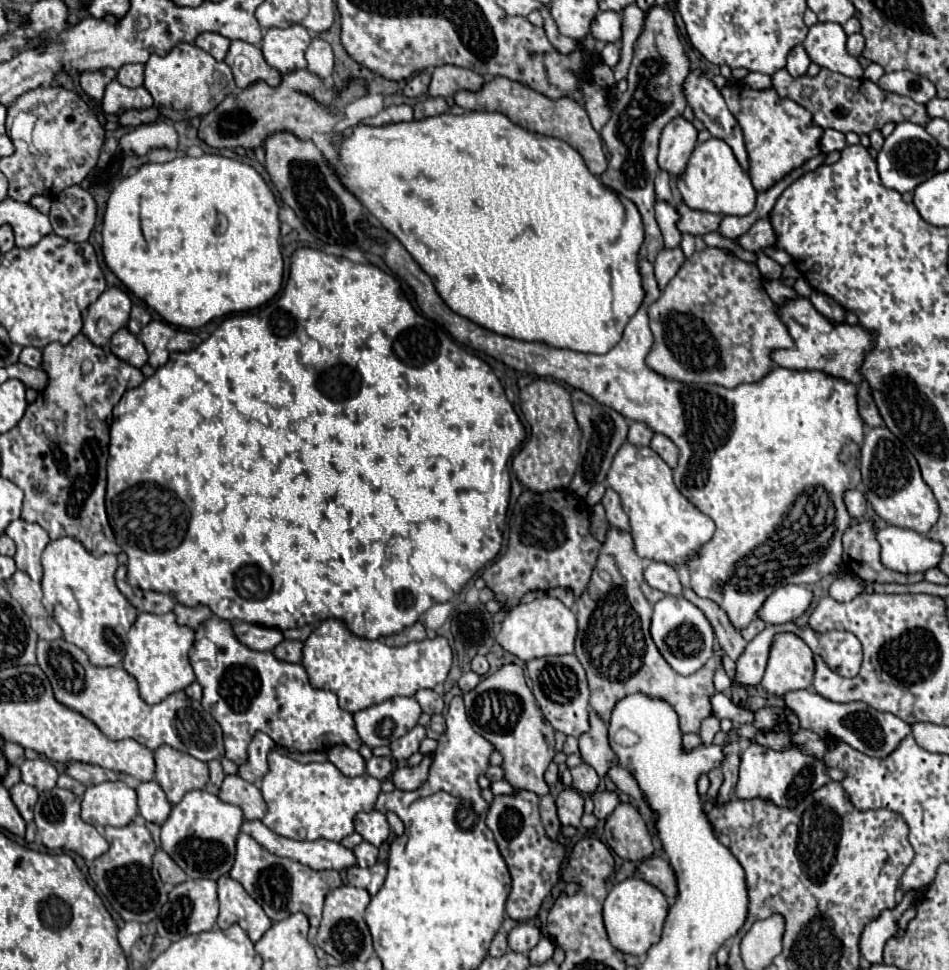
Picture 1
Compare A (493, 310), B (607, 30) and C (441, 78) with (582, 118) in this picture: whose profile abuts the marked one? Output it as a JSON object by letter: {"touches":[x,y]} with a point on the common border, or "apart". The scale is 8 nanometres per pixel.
{"A":{"touches":[540,134]},"B":"apart","C":{"touches":[471,90]}}

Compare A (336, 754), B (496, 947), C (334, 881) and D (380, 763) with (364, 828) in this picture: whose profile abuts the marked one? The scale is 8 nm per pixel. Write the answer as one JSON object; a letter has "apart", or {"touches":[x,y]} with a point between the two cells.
{"A":"apart","B":"apart","C":"apart","D":"apart"}

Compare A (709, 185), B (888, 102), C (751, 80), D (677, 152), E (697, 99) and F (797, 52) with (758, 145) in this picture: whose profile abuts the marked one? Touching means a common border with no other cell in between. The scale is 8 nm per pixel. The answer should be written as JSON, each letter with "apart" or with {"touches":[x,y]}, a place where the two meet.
{"A":{"touches":[751,182]},"B":{"touches":[800,106]},"C":{"touches":[754,88]},"D":"apart","E":{"touches":[739,125]},"F":"apart"}

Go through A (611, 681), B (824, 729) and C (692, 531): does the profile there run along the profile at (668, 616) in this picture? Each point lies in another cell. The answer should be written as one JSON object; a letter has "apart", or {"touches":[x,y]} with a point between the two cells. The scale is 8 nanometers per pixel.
{"A":{"touches":[663,656]},"B":"apart","C":"apart"}

